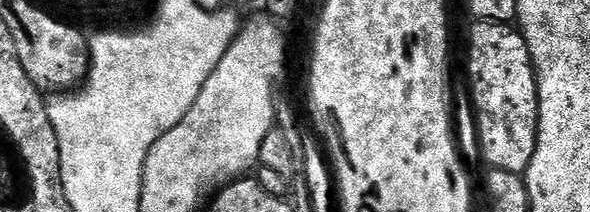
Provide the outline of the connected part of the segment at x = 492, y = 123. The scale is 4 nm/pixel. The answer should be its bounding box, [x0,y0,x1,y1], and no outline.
[468,21,540,175]

